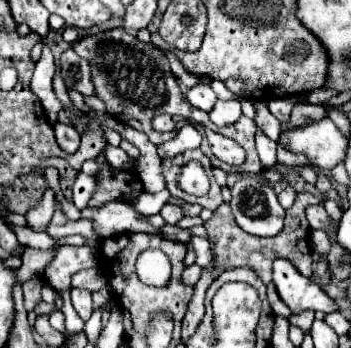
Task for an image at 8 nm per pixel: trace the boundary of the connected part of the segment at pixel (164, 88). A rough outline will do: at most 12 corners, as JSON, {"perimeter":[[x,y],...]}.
{"perimeter":[[123,28],[73,42],[107,114],[155,144],[155,114],[233,138],[255,172],[255,124],[217,128],[187,104],[159,48]]}

